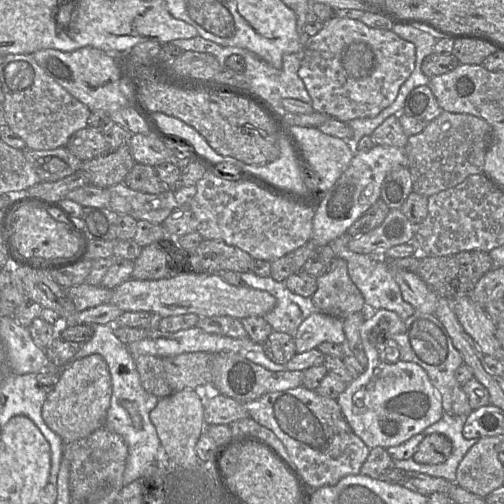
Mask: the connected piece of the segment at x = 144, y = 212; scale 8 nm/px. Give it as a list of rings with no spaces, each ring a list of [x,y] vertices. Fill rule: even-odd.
[[[124,182],[107,188],[110,194],[109,208],[118,214],[127,214],[137,221],[146,220],[162,224],[177,208],[174,191],[148,194],[130,189]]]

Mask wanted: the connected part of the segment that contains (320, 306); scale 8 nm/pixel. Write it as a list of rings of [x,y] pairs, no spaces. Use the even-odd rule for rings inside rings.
[[[336,258],[330,269],[325,274],[317,277],[316,280],[317,290],[312,296],[312,300],[317,310],[342,320],[352,313],[365,311],[363,295],[351,280],[348,265],[344,259]]]

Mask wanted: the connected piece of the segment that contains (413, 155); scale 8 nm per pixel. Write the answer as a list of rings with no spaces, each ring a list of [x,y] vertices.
[[[443,111],[422,132],[408,138],[405,152],[413,192],[429,197],[455,187],[470,175],[482,173],[491,140],[492,126],[484,119]]]

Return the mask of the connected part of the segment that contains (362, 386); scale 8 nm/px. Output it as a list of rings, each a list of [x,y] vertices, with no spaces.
[[[392,311],[369,312],[360,327],[367,367],[337,398],[349,426],[370,449],[400,445],[440,420],[444,413],[440,395],[426,371],[414,362],[398,359],[398,350],[390,346],[391,335],[396,334],[398,326],[399,320]]]

